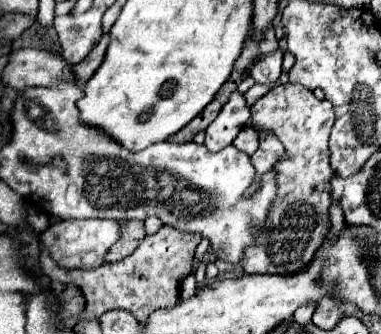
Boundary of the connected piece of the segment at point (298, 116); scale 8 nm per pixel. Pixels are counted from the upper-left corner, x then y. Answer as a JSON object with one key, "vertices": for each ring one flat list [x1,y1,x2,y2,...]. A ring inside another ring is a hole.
{"vertices":[[288,82,274,86,250,112,254,128,274,132,284,144,286,154,274,164,278,172,278,196,268,214,266,228,248,248,240,266,246,274,292,274,314,258,314,252,330,230,328,178,332,176,332,168,328,164,328,138,334,126,334,106,328,100,318,100,312,90],[274,208,284,208,284,212,276,212]]}

